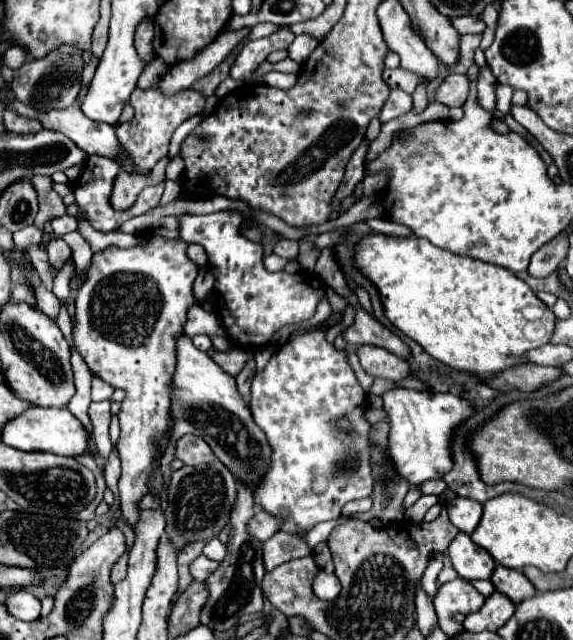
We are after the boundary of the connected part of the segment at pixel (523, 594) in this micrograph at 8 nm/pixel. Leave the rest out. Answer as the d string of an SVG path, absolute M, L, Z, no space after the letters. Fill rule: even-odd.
M497 566L493 576L491 576L491 582L495 586L497 592L505 594L513 604L519 604L521 600L527 600L531 596L535 596L535 588L533 584L525 578L523 572L519 570L513 570L513 568L505 568L505 566Z

